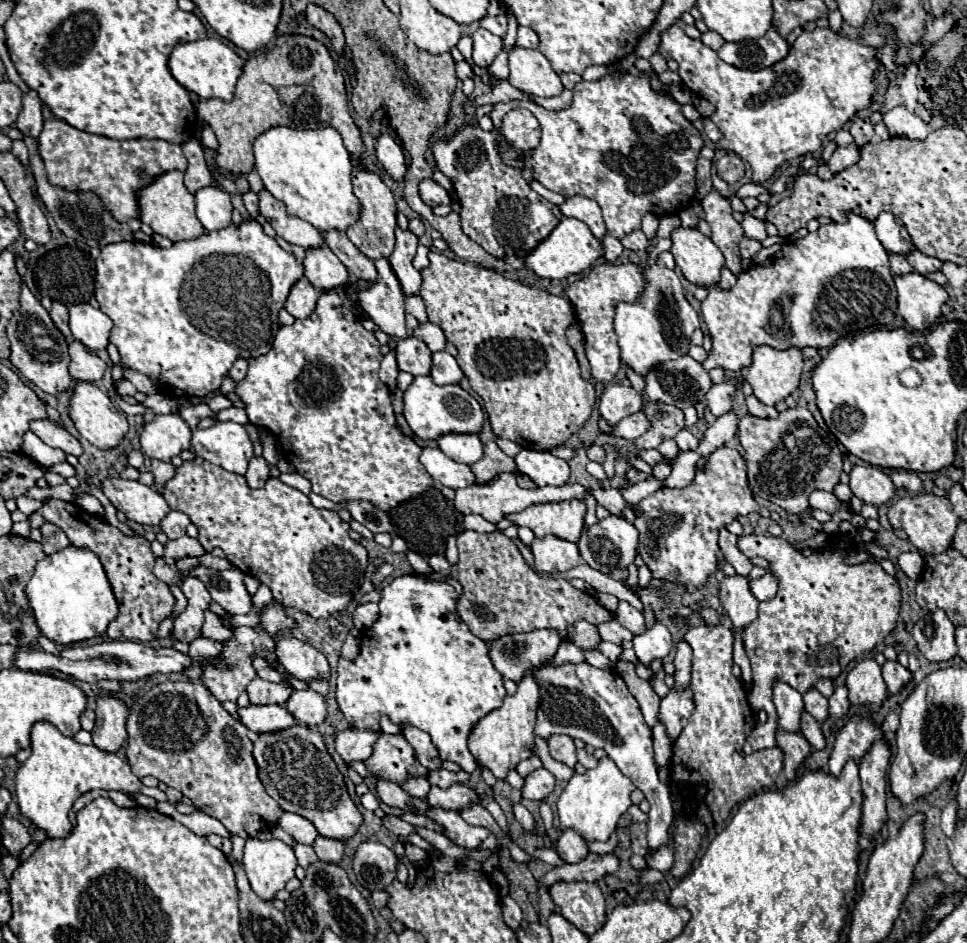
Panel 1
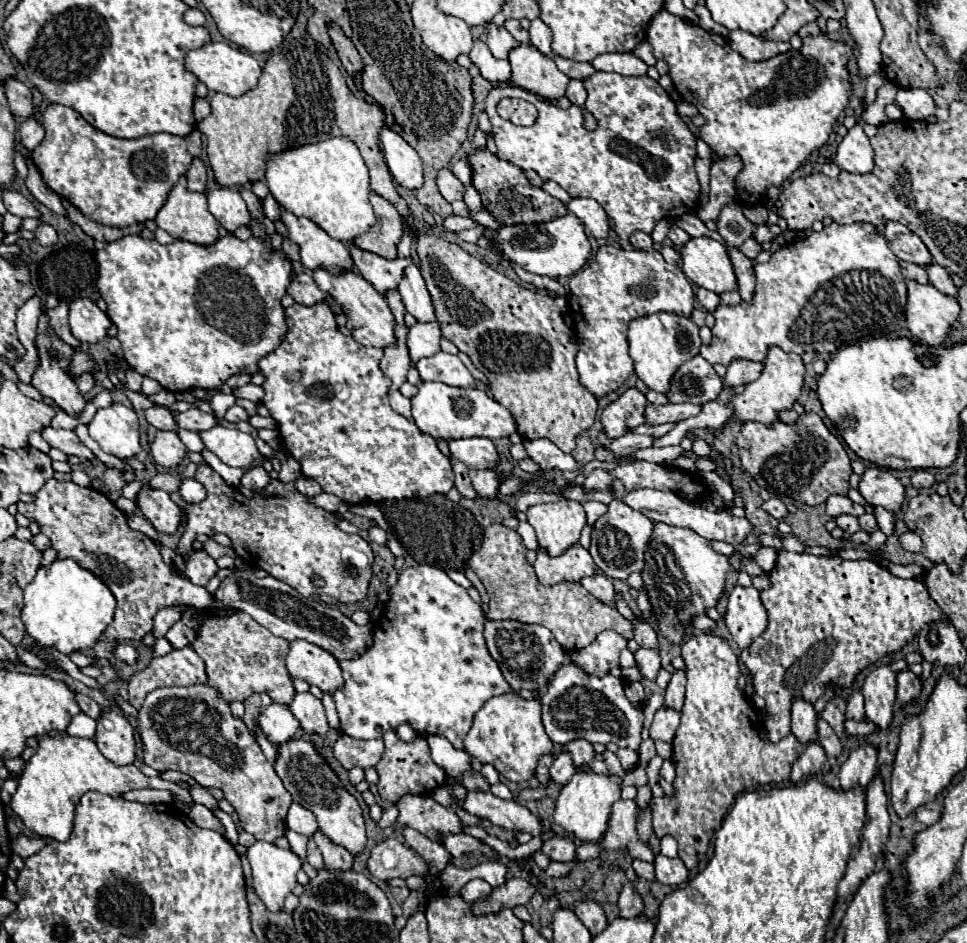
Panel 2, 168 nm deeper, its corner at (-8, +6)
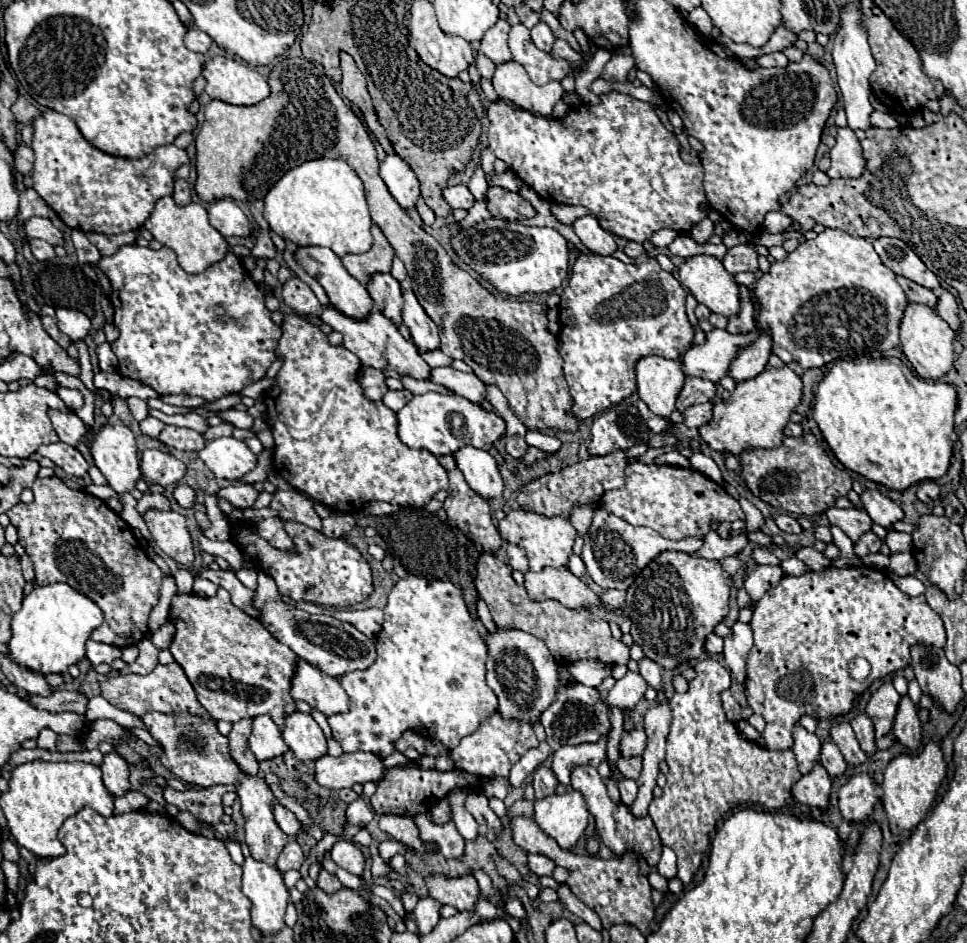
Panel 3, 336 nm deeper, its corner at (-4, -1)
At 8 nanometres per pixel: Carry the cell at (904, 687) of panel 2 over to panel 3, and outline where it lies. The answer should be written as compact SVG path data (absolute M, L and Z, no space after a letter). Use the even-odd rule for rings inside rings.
M908 695L900 699L898 713L894 719L894 735L896 739L906 745L908 749L918 749L922 743L922 729L920 729L920 719L916 713L916 705Z

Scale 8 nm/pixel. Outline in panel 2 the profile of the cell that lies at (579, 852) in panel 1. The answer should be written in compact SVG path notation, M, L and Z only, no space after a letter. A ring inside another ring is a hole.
M554 836L548 842L542 842L540 852L546 854L554 862L574 862L574 858L576 858L574 842L570 838L562 838L562 836Z

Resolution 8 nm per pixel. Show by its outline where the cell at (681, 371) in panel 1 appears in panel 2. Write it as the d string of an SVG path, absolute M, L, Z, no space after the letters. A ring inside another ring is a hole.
M700 356L684 362L680 370L672 378L672 386L668 392L670 402L692 402L706 404L716 400L722 390L722 380L714 372L712 364Z

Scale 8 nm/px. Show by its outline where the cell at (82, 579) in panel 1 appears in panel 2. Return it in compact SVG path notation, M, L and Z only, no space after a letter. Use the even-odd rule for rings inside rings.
M54 560L48 568L42 566L24 590L22 622L26 634L38 648L54 648L66 656L92 648L106 626L112 622L116 600L108 586L100 582L88 570L76 566L76 562Z

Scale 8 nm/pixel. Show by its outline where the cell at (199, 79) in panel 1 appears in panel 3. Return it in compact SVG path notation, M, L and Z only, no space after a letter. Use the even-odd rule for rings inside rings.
M212 57L202 67L206 93L232 105L254 105L268 97L270 87L264 75L252 65L234 57Z

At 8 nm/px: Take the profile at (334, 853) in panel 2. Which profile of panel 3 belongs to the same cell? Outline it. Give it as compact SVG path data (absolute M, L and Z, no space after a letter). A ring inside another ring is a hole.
M320 869L320 875L318 875L318 887L324 889L326 893L334 893L342 887L340 879L334 875L334 873L328 873L326 869Z

